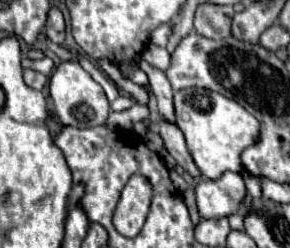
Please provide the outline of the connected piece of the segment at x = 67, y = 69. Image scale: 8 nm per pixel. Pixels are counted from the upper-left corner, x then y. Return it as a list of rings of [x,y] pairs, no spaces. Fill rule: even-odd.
[[[77,61],[59,63],[53,69],[53,75],[49,79],[49,93],[53,99],[55,115],[59,117],[59,121],[63,125],[95,127],[95,125],[103,125],[107,121],[109,101],[105,97],[105,91],[97,81],[93,81],[93,77]]]

